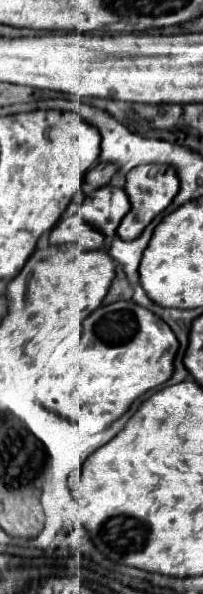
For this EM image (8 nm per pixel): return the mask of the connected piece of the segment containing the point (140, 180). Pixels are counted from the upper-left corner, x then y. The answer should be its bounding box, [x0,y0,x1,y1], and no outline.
[117,165,179,241]

